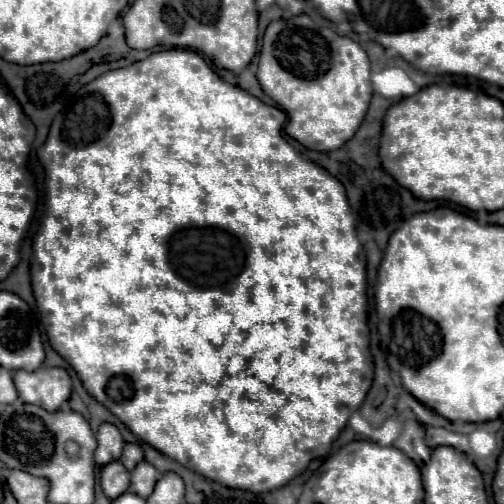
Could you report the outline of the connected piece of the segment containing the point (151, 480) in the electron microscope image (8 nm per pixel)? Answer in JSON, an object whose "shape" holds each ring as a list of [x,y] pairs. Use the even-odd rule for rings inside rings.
{"shape":[[[142,460],[134,470],[132,470],[132,484],[130,484],[130,492],[136,492],[138,496],[148,498],[156,486],[160,478],[160,472],[148,464],[146,460]]]}

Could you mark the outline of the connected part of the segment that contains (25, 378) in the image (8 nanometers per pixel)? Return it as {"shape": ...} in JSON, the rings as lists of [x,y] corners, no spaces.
{"shape":[[[38,368],[34,372],[28,370],[16,370],[14,372],[14,384],[22,398],[22,402],[42,406],[48,412],[56,412],[72,394],[72,380],[64,368]]]}

